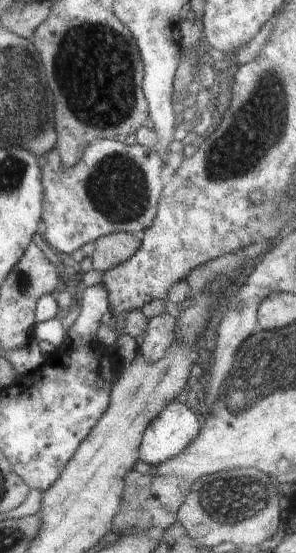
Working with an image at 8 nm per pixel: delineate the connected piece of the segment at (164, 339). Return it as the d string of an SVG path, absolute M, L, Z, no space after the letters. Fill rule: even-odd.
M168 311L148 321L146 332L140 339L139 354L153 363L160 360L175 339L175 318Z

